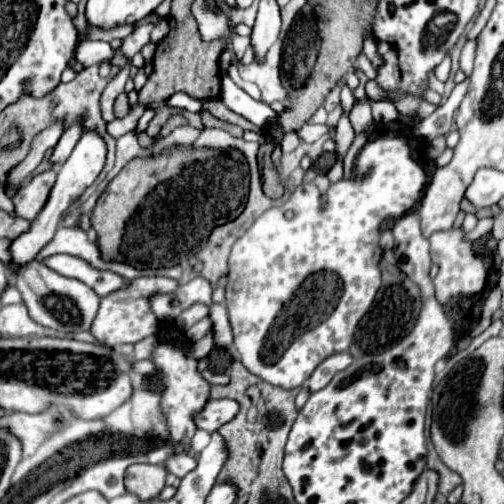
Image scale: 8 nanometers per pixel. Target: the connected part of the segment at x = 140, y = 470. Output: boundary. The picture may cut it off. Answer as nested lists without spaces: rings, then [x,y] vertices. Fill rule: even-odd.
[[[133,464],[125,474],[125,488],[129,494],[135,494],[139,500],[147,502],[159,496],[165,486],[167,470],[153,464]]]

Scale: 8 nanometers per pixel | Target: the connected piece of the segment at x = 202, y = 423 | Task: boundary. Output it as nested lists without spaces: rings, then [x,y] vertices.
[[[209,400],[195,416],[195,426],[205,432],[215,432],[221,424],[229,422],[237,414],[237,402],[235,400]]]

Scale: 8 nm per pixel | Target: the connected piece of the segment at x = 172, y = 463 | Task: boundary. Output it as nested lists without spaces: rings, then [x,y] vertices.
[[[183,452],[183,454],[175,454],[175,456],[169,456],[167,462],[165,462],[165,468],[167,468],[171,474],[179,476],[179,478],[185,478],[195,466],[197,466],[197,462],[195,462],[191,456],[187,456],[185,452]]]

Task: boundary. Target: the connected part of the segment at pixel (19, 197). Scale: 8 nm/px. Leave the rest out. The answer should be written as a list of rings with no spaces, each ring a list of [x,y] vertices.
[[[47,170],[47,172],[33,176],[27,184],[23,184],[17,190],[17,194],[13,196],[15,214],[19,218],[25,218],[31,222],[41,212],[41,208],[45,206],[49,190],[55,184],[55,178],[57,178],[55,170]]]

